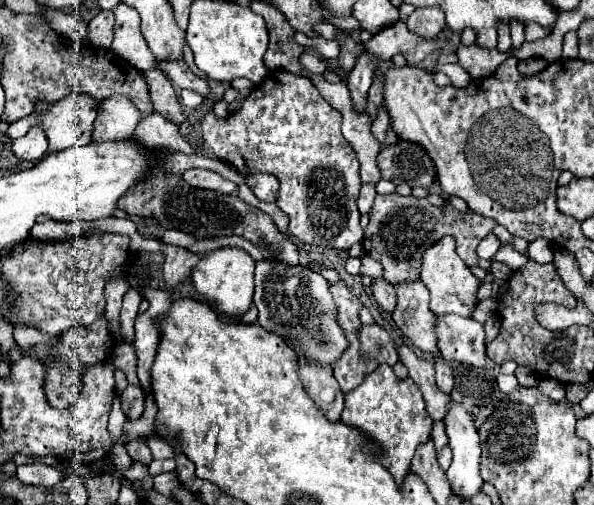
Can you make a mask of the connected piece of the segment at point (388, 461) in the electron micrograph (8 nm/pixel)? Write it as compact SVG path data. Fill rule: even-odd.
M379 364L363 378L355 390L345 394L341 420L363 430L363 434L371 436L371 440L381 446L383 454L379 460L395 476L397 482L401 482L409 472L411 456L415 454L417 444L427 442L433 426L433 420L425 412L425 402L419 388L415 388L415 382L411 378L399 380L389 364Z

